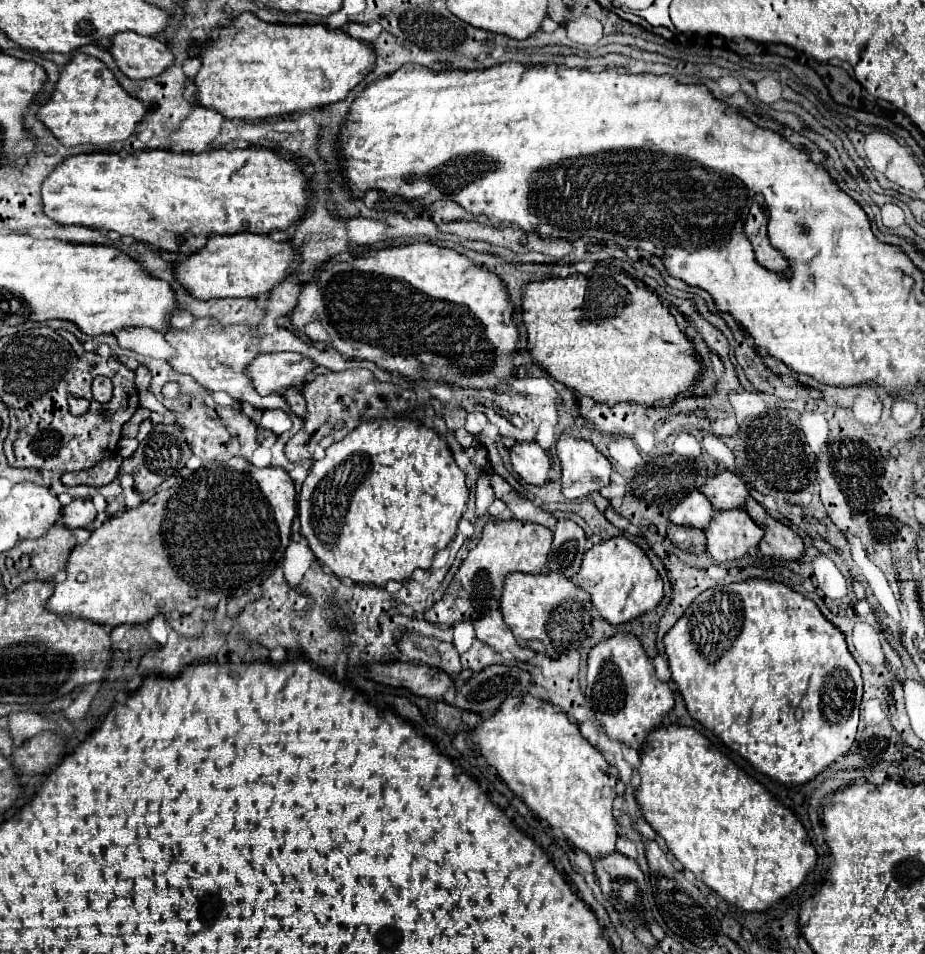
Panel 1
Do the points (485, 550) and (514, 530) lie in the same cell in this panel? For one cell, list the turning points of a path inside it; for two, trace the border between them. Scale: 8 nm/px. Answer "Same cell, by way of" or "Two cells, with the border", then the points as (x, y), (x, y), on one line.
Same cell, by way of (499, 537)

